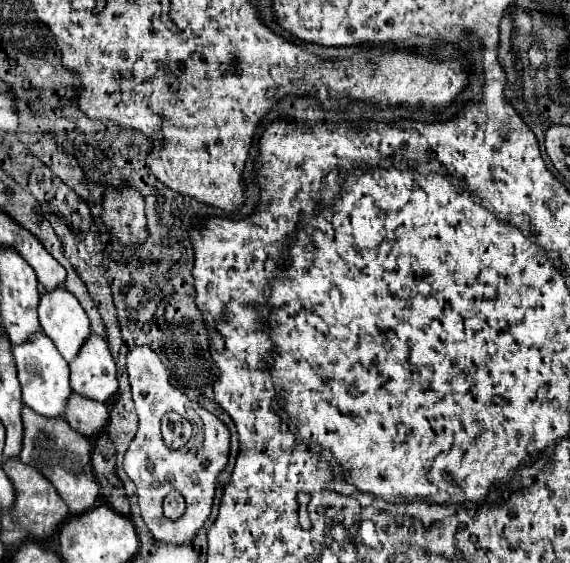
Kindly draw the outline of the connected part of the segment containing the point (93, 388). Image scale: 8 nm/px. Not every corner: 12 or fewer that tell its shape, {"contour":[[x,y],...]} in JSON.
{"contour":[[92,333],[70,363],[70,385],[108,403],[118,391],[106,339]]}

